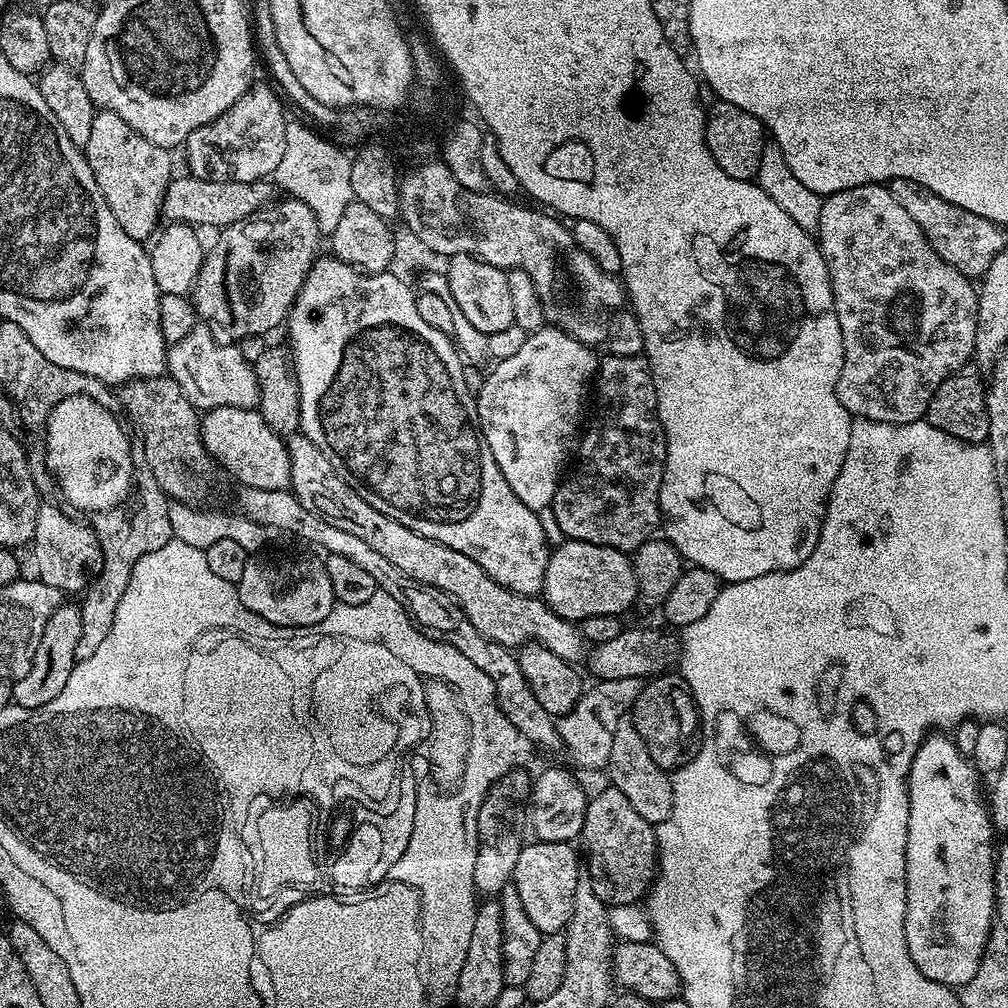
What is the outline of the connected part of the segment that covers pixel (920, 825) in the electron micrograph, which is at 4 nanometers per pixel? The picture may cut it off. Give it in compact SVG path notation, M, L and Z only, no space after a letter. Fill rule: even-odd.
M944 734L929 735L920 744L920 749L914 754L914 762L910 766L908 775L908 805L910 818L908 819L908 841L904 847L906 854L906 946L910 950L910 958L914 958L914 966L928 980L949 986L963 986L974 978L974 970L978 962L984 957L984 950L988 947L988 935L992 929L992 917L996 915L996 852L994 851L994 825L990 815L989 805L980 797L978 773L972 766L971 759L958 752L955 742Z

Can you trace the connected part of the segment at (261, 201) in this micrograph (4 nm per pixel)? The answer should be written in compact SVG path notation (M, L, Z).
M184 174L181 180L180 177L173 179L168 185L164 195L162 216L168 222L191 226L201 224L204 228L223 230L229 224L247 220L269 207L268 184L267 179L254 182L226 182L225 180L197 180L191 174Z

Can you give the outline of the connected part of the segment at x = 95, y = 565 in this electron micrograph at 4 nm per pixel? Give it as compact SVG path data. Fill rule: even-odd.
M41 503L30 551L36 559L38 579L65 594L83 593L102 570L102 546L95 527L88 525L87 528L82 521L67 516L56 504Z

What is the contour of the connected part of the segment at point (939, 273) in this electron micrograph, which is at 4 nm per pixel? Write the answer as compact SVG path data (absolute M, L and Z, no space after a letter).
M863 184L848 188L844 192L836 192L833 196L823 197L823 202L818 243L830 274L834 306L836 313L840 315L840 329L844 335L844 361L836 383L838 398L849 416L853 418L861 416L859 419L864 422L909 424L915 420L923 420L930 406L930 398L934 398L938 386L942 386L942 382L947 376L952 376L959 368L965 367L973 359L976 350L977 289L969 277L954 270L954 266L950 266L950 262L942 262L942 258L938 258L938 254L930 246L926 234L922 234L918 222L914 222L914 218L910 218L910 214L906 214L902 202L898 202L898 198L894 198L891 187L884 184Z

